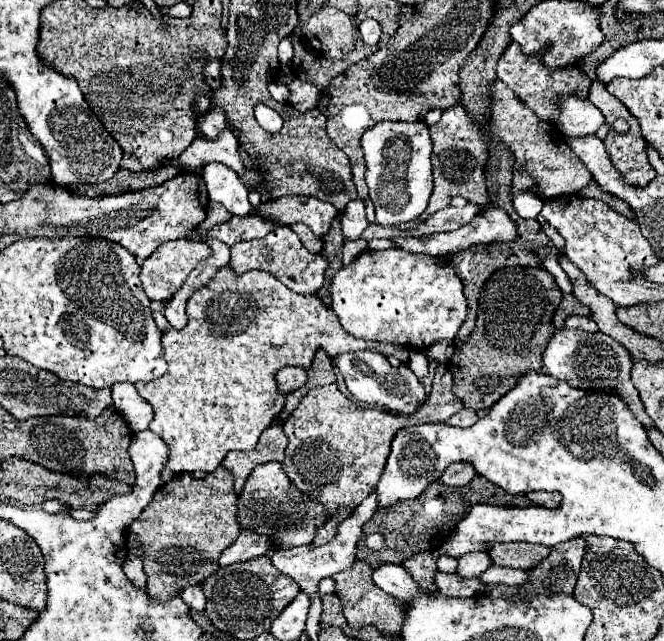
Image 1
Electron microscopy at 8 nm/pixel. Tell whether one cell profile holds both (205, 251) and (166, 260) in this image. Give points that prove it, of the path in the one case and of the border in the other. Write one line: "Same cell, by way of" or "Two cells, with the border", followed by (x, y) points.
Same cell, by way of (185, 248)

